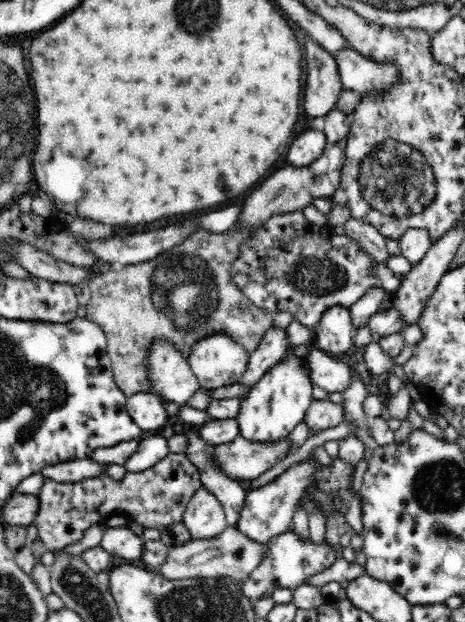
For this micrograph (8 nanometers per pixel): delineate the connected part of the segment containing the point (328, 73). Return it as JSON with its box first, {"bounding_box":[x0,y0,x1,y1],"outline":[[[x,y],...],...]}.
{"bounding_box":[304,38,343,119],"outline":[[[312,38],[306,41],[306,89],[304,89],[304,111],[312,119],[324,117],[332,111],[343,91],[342,80],[338,73],[338,64],[335,55],[327,52],[322,46],[318,45]]]}

